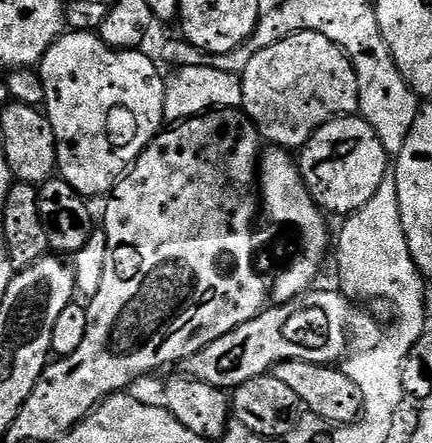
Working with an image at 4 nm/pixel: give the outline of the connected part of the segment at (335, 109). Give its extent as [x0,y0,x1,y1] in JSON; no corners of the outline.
[240,32,360,150]

